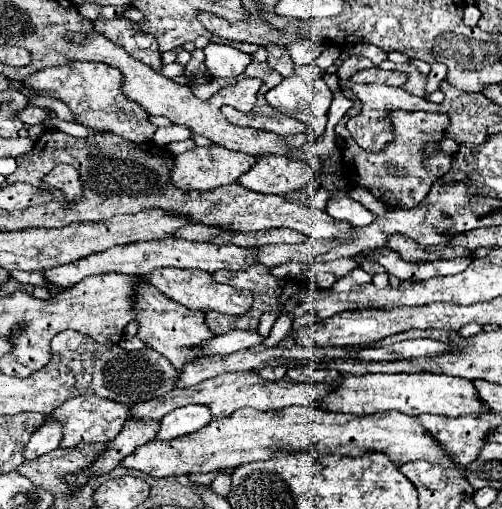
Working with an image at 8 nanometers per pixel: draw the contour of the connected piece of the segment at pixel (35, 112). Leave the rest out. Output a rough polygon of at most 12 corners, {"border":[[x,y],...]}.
{"border":[[29,106],[19,112],[24,124],[45,124],[47,108]]}

